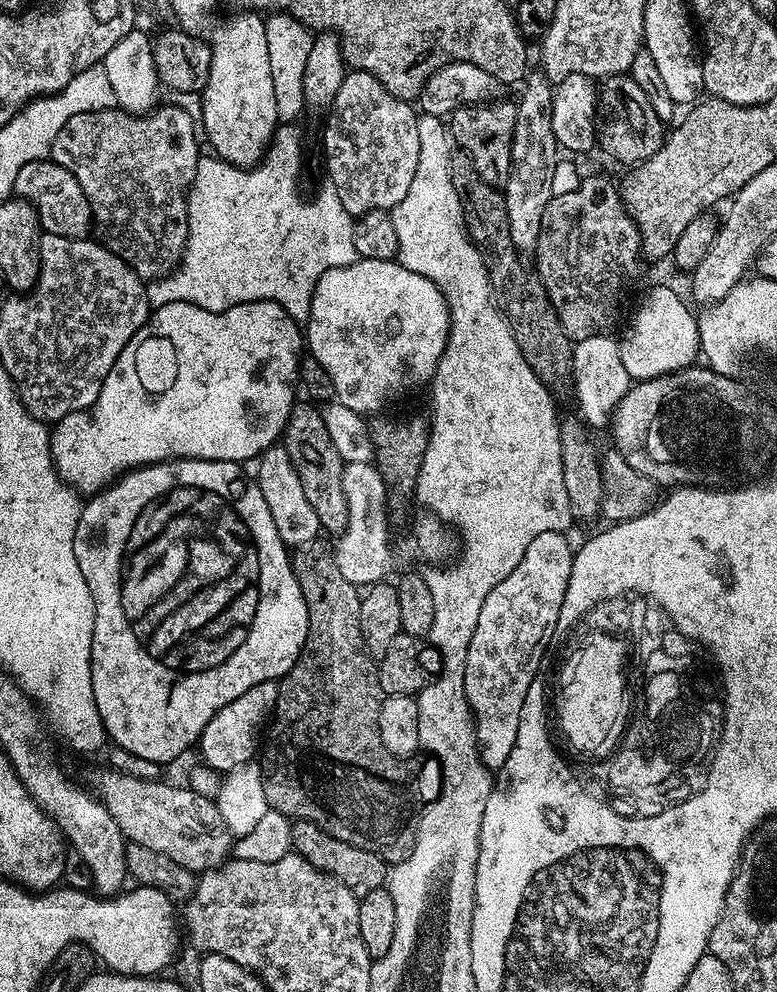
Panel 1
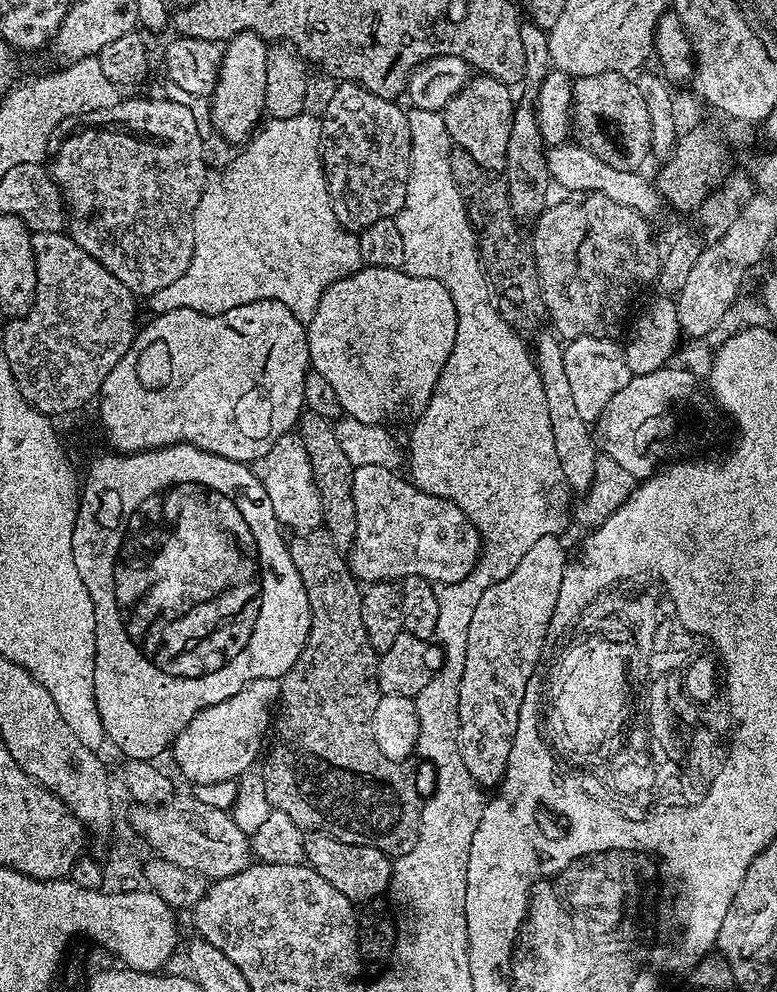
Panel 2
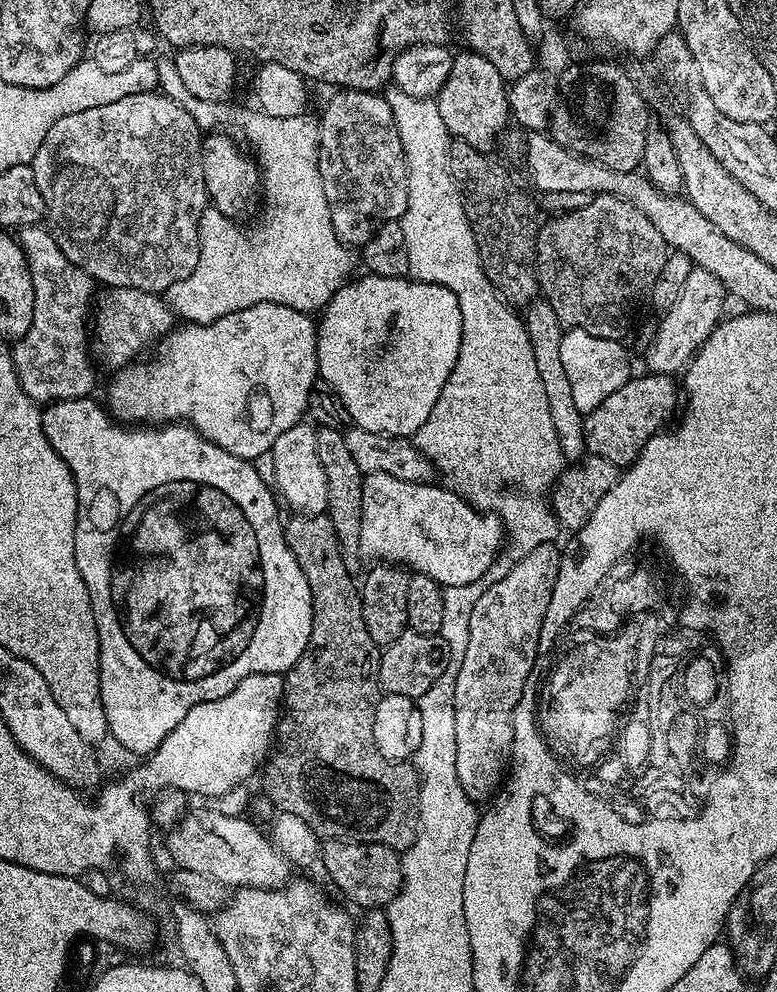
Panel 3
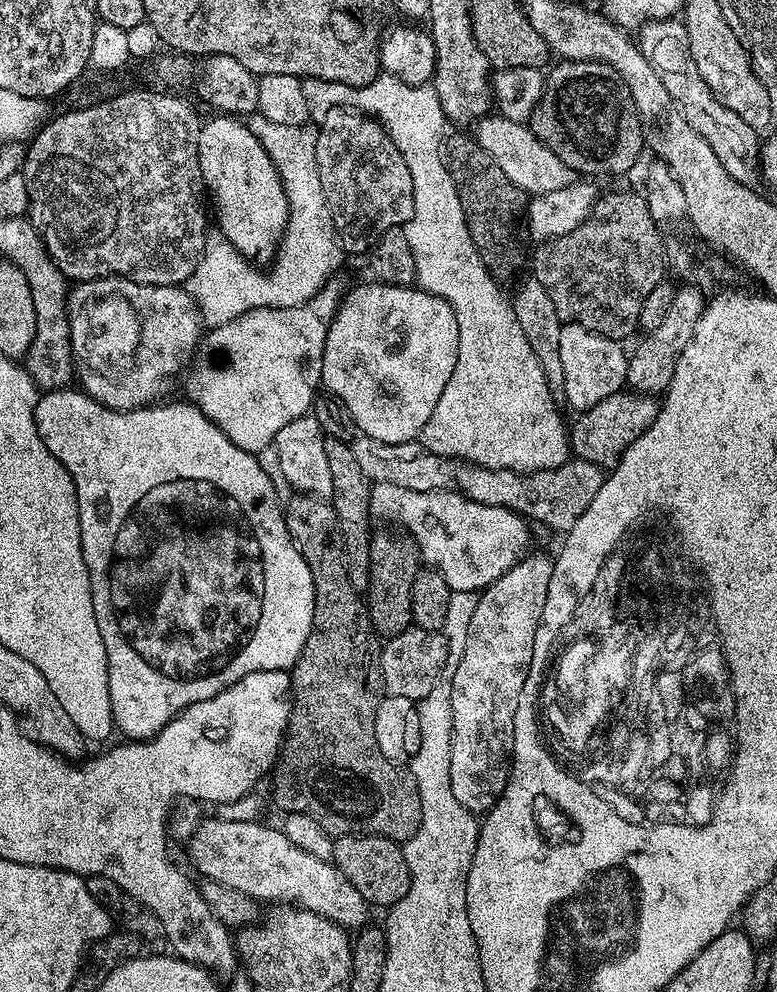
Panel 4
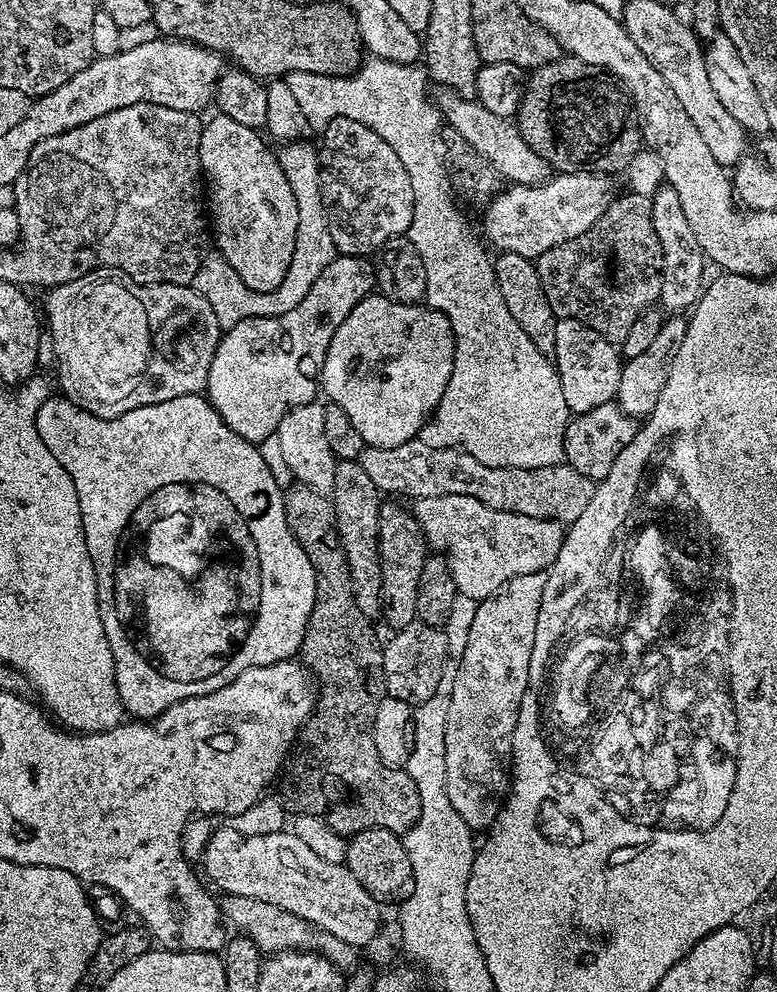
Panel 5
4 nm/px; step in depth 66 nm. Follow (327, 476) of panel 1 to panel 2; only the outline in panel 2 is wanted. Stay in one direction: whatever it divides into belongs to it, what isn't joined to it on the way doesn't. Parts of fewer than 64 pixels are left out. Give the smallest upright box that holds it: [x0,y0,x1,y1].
[298,411,358,550]

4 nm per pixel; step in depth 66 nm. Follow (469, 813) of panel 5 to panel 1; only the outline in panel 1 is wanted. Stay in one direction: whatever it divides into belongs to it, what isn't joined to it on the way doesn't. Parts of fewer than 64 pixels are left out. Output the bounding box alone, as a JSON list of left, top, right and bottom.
[464,532,574,770]

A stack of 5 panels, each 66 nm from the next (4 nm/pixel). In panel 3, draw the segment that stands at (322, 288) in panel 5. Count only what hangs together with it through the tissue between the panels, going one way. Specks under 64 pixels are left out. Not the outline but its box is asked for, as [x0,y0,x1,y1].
[108,302,318,461]

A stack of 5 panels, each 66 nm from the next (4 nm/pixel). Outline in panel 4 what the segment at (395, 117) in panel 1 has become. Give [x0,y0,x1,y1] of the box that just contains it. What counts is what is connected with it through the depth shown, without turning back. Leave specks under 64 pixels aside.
[316,106,414,253]

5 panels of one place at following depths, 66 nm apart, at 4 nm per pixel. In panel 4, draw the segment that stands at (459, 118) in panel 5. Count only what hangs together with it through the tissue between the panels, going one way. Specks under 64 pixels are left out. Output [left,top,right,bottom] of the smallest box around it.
[474,114,574,197]

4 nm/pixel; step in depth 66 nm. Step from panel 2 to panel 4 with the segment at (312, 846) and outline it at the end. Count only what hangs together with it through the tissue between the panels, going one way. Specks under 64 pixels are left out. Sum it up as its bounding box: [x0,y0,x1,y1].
[331,836,410,910]

